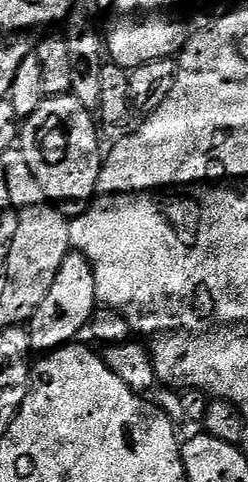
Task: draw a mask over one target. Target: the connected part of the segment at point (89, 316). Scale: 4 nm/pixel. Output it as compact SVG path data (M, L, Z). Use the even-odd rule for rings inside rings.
M78 251L68 253L57 279L53 279L53 287L49 287L49 295L35 309L35 314L29 318L29 332L32 346L36 350L50 351L59 349L62 345L72 344L83 328L92 324L97 310L97 285L95 268L90 259Z

